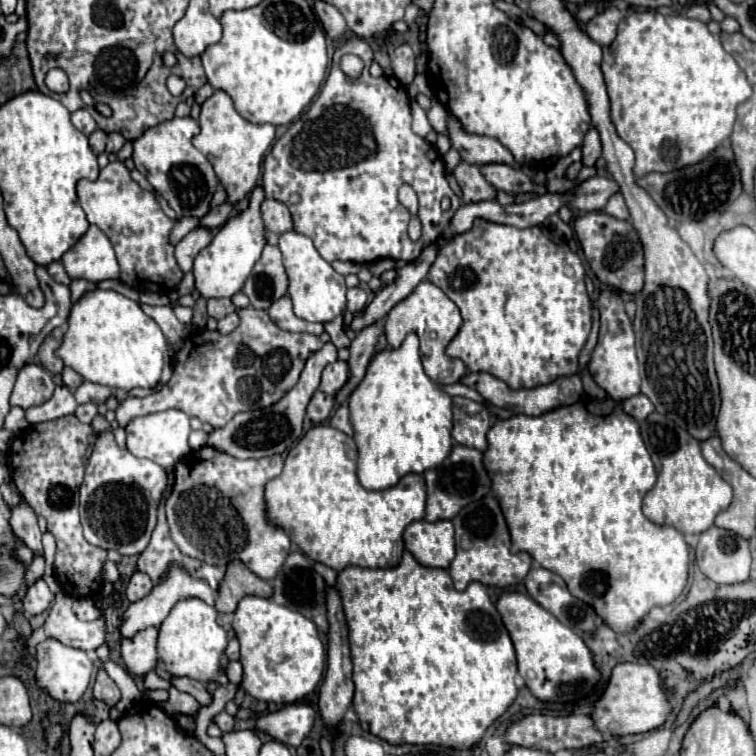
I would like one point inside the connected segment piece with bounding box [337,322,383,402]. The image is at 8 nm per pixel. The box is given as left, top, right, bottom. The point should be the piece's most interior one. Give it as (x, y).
(362, 348)

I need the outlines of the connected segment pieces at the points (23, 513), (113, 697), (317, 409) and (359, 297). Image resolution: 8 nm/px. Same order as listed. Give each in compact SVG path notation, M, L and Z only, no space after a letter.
M23 498L15 508L11 508L9 524L11 524L13 534L19 536L35 554L43 552L41 532L39 532L39 526L37 526L37 514Z
M99 668L97 678L95 678L95 686L93 686L93 696L101 702L105 702L109 708L113 708L119 700L121 700L121 692L117 688L117 684L109 678L109 674Z
M317 390L309 402L309 408L307 408L307 416L313 424L321 424L325 422L331 412L333 412L333 406L335 406L335 396L329 396L321 390Z
M349 288L347 292L347 310L353 314L361 314L367 306L367 294L361 288Z

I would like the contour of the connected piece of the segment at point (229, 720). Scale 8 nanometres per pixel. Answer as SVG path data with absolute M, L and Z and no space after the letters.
M224 710L214 718L214 722L222 731L227 732L233 730L235 719L233 716L227 714L227 712Z

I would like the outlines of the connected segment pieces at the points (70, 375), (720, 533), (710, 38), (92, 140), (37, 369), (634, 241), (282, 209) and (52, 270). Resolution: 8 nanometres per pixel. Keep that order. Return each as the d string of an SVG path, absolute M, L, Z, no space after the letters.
M63 368L61 380L63 380L63 384L65 384L69 390L75 390L75 388L83 382L83 378L81 378L75 370L71 370L71 368Z
M711 526L699 536L695 560L699 570L717 584L739 584L749 578L749 542L735 532Z
M633 12L629 16L625 16L619 22L619 32L617 32L617 38L613 42L613 48L611 46L603 48L601 72L603 72L603 78L605 78L609 102L611 102L611 122L615 126L619 138L625 140L635 152L633 174L637 178L645 176L645 174L651 174L651 172L675 170L675 164L677 164L677 170L681 170L685 166L693 166L693 164L701 162L701 158L705 158L705 154L711 154L713 150L717 150L717 146L723 146L723 142L731 136L733 124L735 124L735 110L741 102L745 102L751 96L751 86L745 78L745 72L739 68L735 58L729 52L725 52L719 38L709 32L705 22L691 20L691 18L685 18L685 16L663 16L663 14L657 14L657 12Z
M95 130L91 136L89 136L89 146L95 154L101 154L105 150L105 142L107 142L107 134L103 130Z
M27 364L17 374L17 382L11 392L11 406L39 406L53 396L53 390L55 382L45 368L39 364Z
M591 212L575 220L575 232L593 274L607 286L637 294L643 288L643 250L629 220L617 220L605 212Z
M263 200L263 204L261 204L261 216L263 216L265 228L275 232L275 234L283 234L283 232L289 232L293 228L291 212L279 200Z
M53 262L53 264L49 264L49 266L47 266L47 270L49 270L49 274L51 274L57 282L61 282L61 284L69 286L71 278L67 276L67 272L65 272L65 268L63 268L63 264L61 264L61 262Z

